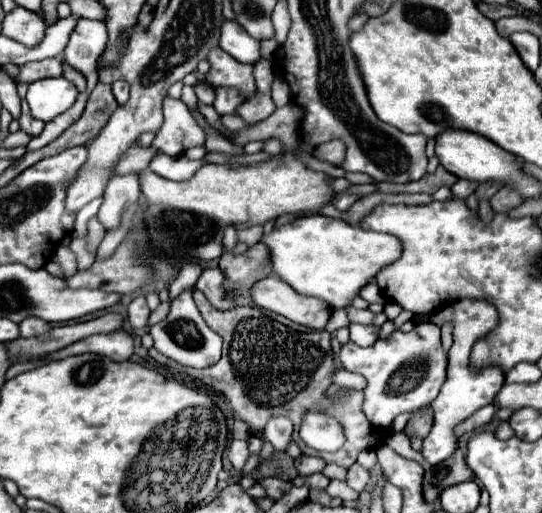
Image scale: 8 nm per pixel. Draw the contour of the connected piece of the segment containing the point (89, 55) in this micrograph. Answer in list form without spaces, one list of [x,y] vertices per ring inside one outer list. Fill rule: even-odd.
[[[79,19],[79,25],[71,33],[69,45],[65,47],[65,61],[79,69],[87,83],[97,81],[97,61],[107,47],[107,27],[103,21]]]

